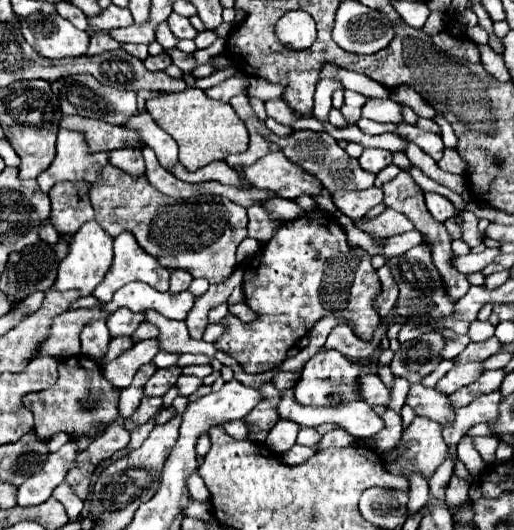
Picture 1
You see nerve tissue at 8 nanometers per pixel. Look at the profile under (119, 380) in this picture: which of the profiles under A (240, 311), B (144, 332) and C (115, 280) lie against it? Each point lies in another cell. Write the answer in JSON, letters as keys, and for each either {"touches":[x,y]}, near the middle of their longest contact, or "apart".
{"A":"apart","B":{"touches":[145,339]},"C":"apart"}

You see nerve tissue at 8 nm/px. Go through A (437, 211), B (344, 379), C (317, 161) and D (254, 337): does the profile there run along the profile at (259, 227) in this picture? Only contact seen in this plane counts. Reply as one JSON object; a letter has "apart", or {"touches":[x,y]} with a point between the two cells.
{"A":"apart","B":"apart","C":"apart","D":{"touches":[273,235]}}

